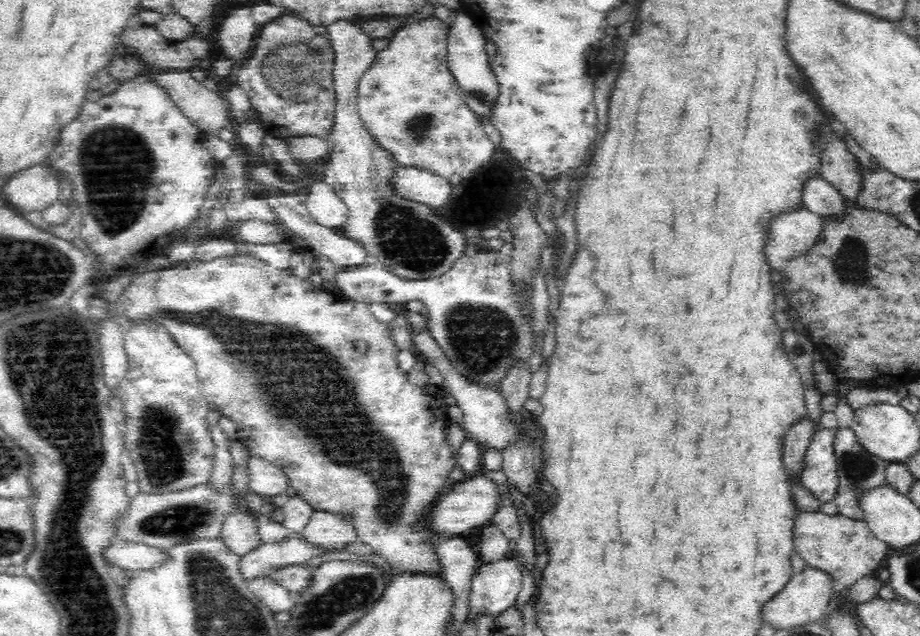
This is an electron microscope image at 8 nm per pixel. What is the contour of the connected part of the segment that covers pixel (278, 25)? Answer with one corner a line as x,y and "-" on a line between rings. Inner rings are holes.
282,14
272,22
259,27
250,55
234,72
236,85
246,92
251,107
258,116
258,128
276,138
289,139
297,136
321,136
330,138
334,124
337,97
333,83
335,50
328,35
319,34
316,28
297,14

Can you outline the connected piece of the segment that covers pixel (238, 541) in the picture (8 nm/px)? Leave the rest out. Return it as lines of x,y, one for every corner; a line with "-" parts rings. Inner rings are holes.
245,508
231,511
224,520
221,534
228,548
243,557
254,547
260,546
263,540
257,520
257,516

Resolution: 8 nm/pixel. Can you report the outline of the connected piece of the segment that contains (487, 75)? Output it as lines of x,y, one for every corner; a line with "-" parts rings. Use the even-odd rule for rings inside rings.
460,10
456,22
451,21
450,34
448,34
447,61
450,72
463,91
466,105
478,115
480,120
491,120
495,108
498,107
500,85
492,70
488,55
486,55
486,41
483,31
475,24
470,15

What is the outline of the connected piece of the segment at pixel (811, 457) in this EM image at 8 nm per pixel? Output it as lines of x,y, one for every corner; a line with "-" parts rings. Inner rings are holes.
836,428
818,429
805,453
799,482
823,505
835,502
839,487
833,441

